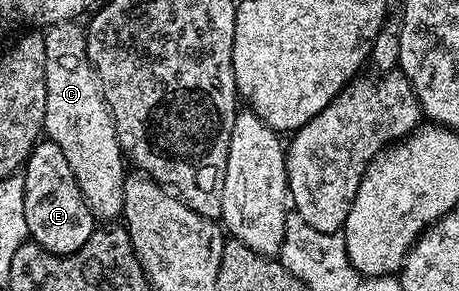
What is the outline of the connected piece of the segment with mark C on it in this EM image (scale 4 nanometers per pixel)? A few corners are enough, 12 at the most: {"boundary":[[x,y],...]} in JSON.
{"boundary":[[45,32],[42,129],[95,220],[124,209],[128,163],[86,32]]}

